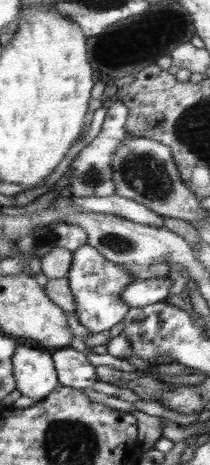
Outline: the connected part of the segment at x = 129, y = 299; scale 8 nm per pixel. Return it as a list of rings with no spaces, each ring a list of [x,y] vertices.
[[[163,277],[134,279],[122,292],[122,298],[130,307],[145,307],[165,301],[171,286],[171,281]]]

